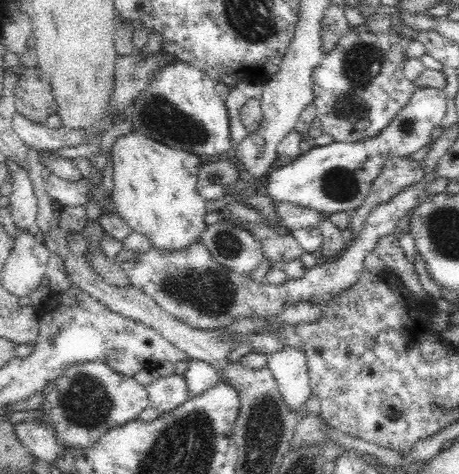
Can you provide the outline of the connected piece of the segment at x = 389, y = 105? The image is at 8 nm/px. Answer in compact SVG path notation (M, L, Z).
M394 20L394 28L388 32L369 32L366 25L359 25L342 36L336 48L323 54L323 59L313 70L313 104L316 105L316 117L320 120L320 130L329 134L336 142L360 142L362 138L374 138L386 129L390 122L409 104L410 97L417 89L414 81L404 77L406 52L413 41L402 35L404 24Z

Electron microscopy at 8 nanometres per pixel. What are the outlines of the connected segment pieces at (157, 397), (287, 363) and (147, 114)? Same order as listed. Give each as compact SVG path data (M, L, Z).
M174 374L167 376L156 376L156 379L145 387L151 406L154 407L161 415L174 410L174 408L178 408L178 405L181 405L189 399L186 379L182 375Z
M282 348L268 357L267 367L276 379L282 400L294 412L306 406L313 394L309 385L307 358L299 348Z
M174 60L160 68L150 80L148 88L144 88L130 108L132 111L132 131L138 131L156 141L162 141L170 148L182 149L195 155L206 154L208 158L217 158L221 154L230 152L230 118L225 106L225 100L216 92L216 81L212 80L203 70L190 63Z

